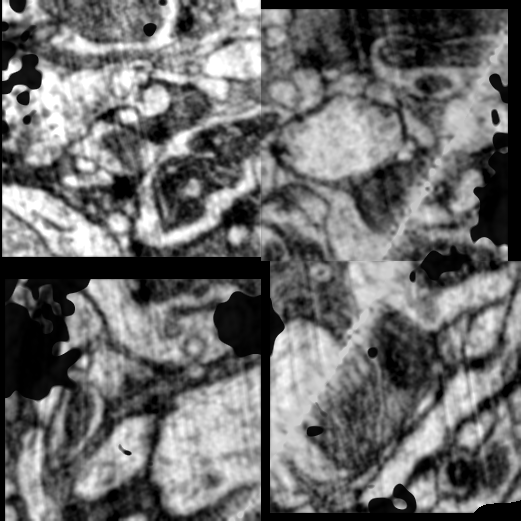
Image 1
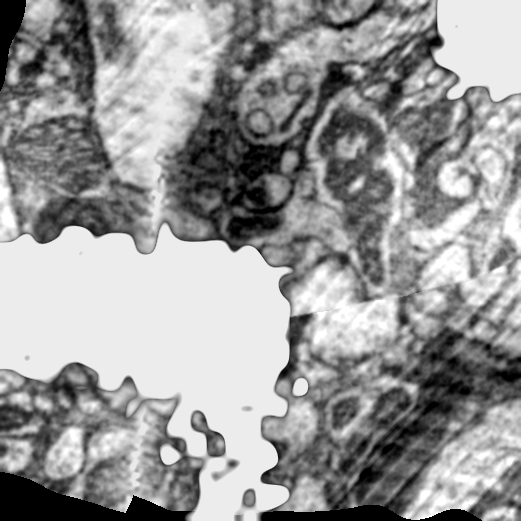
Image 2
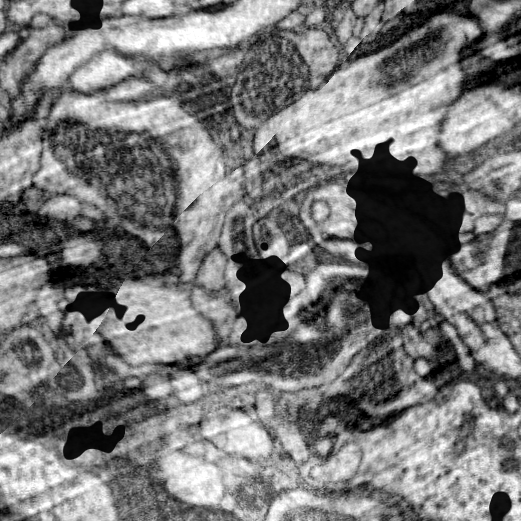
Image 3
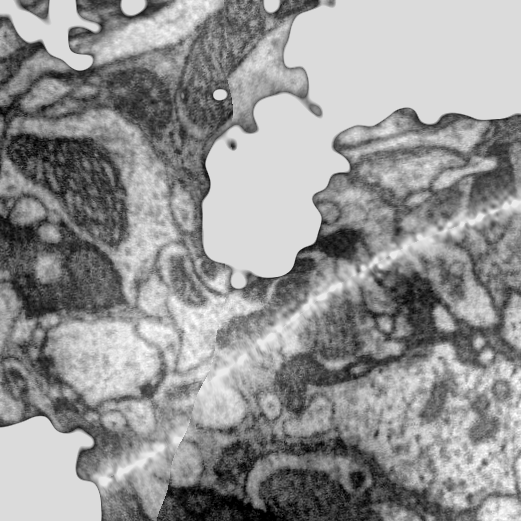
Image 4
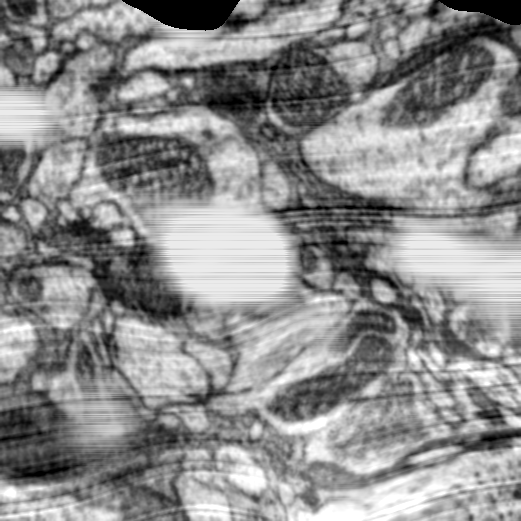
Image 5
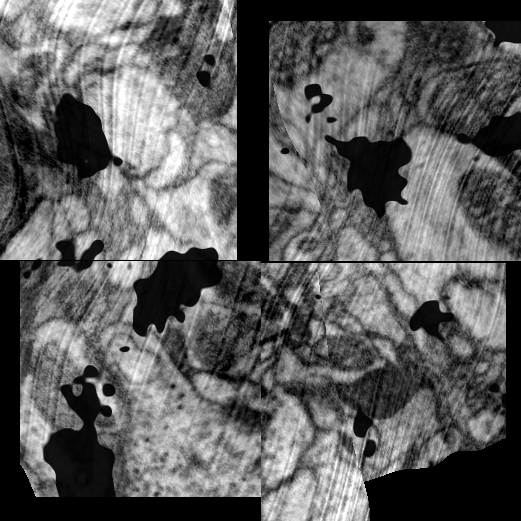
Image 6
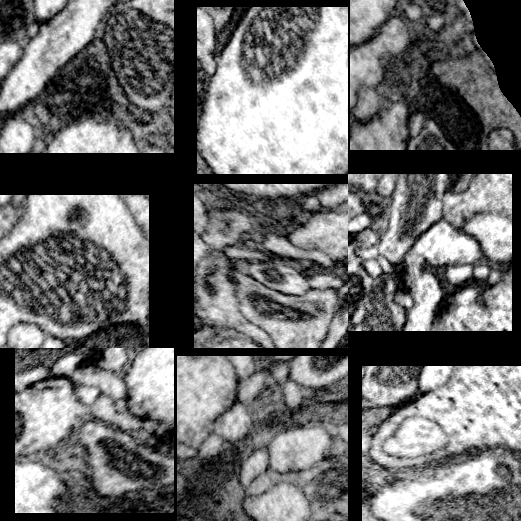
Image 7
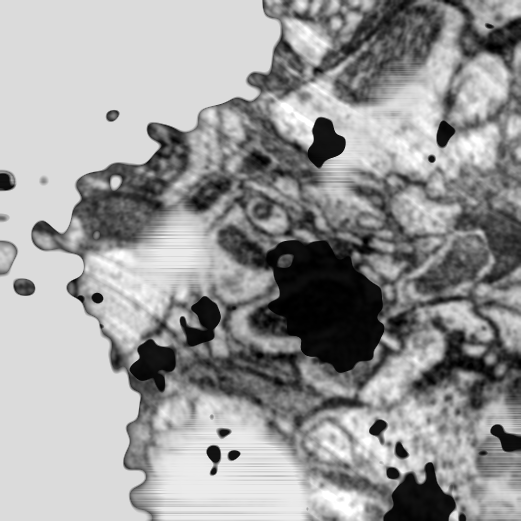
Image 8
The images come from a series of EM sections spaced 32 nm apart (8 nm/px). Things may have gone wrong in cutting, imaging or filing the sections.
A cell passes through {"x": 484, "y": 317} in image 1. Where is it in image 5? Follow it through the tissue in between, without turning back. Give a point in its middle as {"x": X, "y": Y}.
{"x": 152, "y": 83}

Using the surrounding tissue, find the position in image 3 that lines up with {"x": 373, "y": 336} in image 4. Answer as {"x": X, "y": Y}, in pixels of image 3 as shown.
{"x": 410, "y": 378}

